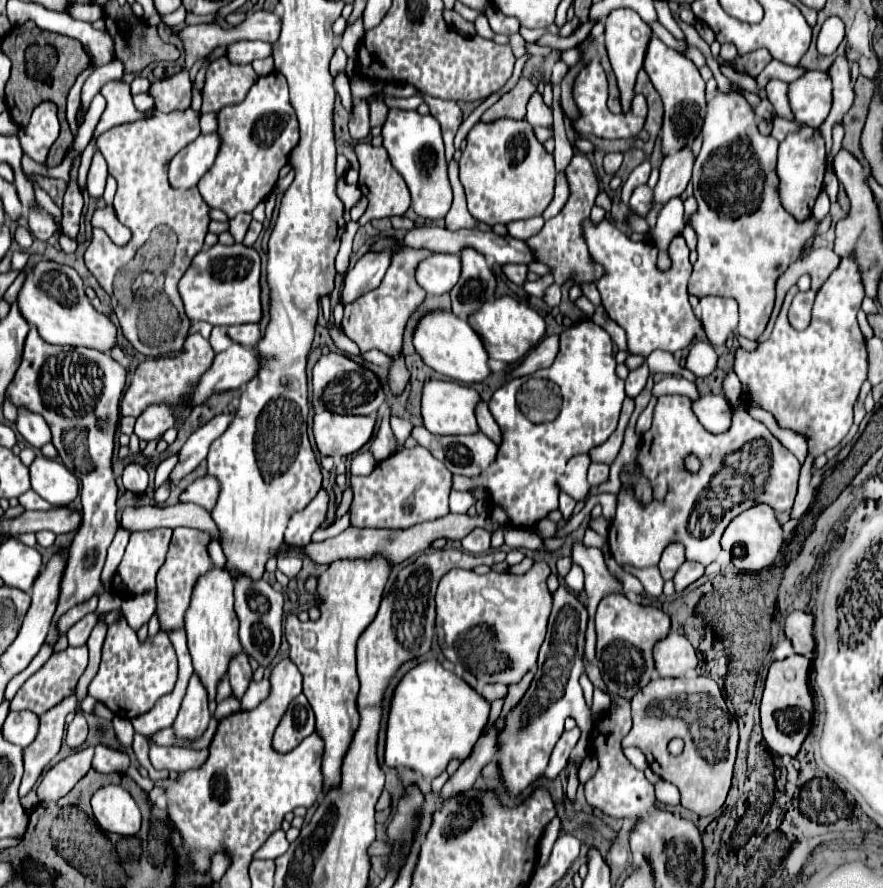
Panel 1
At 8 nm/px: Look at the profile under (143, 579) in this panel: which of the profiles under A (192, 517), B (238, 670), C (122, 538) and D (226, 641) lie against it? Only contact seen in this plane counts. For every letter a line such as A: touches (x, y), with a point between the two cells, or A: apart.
A: touches (153, 529)
B: apart
C: touches (123, 553)
D: apart

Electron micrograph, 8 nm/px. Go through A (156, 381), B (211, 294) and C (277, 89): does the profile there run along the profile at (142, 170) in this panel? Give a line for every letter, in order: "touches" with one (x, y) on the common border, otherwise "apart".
A: touches (169, 355)
B: touches (178, 288)
C: touches (202, 197)

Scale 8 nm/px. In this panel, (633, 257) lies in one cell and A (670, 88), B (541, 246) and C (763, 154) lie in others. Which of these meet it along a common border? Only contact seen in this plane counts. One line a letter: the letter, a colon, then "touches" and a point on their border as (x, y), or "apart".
A: apart
B: touches (589, 251)
C: touches (688, 280)

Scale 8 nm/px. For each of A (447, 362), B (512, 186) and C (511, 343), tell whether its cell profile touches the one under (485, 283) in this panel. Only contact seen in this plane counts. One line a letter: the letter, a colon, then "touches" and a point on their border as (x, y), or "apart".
A: touches (457, 316)
B: apart
C: touches (481, 307)

